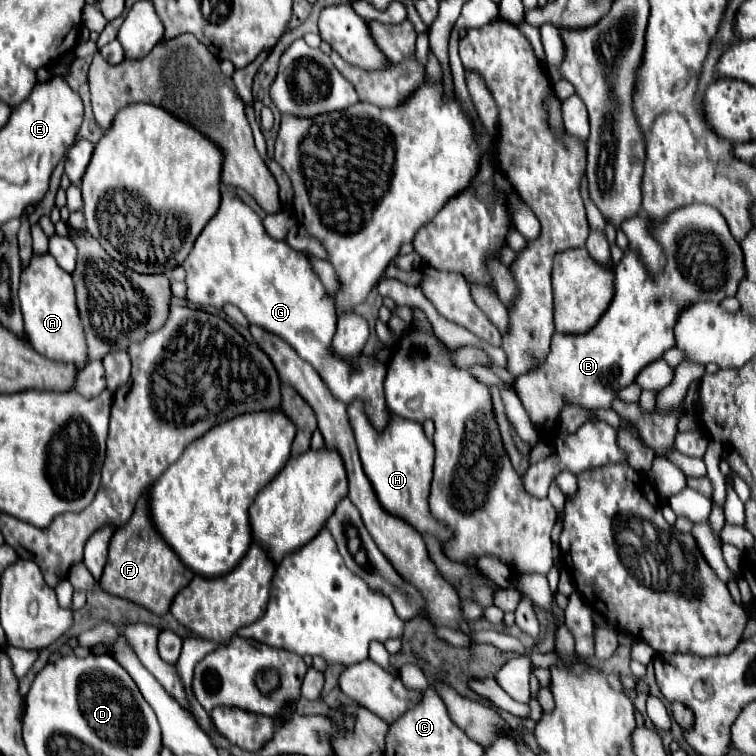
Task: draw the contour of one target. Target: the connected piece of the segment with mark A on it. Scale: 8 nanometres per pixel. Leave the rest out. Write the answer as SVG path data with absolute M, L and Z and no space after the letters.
M34 256L30 266L22 272L22 288L20 288L20 308L24 316L24 328L30 344L38 354L72 364L76 370L84 370L88 364L88 348L84 338L84 328L78 316L76 306L76 290L72 278L56 264L56 260L46 256Z

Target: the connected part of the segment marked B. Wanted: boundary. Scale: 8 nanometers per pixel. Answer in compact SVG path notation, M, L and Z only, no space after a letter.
M690 204L690 206L678 208L672 214L668 214L662 222L650 222L650 234L658 238L658 242L662 244L662 250L666 252L666 268L658 274L650 274L644 262L640 260L640 256L632 248L628 248L624 252L624 258L616 264L616 294L606 314L600 318L600 322L586 334L578 334L578 336L554 334L550 354L542 364L542 368L532 370L524 376L518 376L514 390L518 390L518 398L522 400L526 412L530 412L530 420L536 426L540 424L540 426L552 428L560 408L564 406L564 400L570 400L570 404L576 404L582 408L610 408L618 390L632 384L642 368L662 358L662 354L676 344L674 320L678 320L678 316L682 314L682 308L688 308L690 304L696 304L702 300L720 304L724 298L736 294L738 284L746 276L740 244L732 238L722 214L718 214L712 206Z

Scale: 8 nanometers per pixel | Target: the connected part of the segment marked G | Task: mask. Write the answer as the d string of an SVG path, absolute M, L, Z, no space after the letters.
M222 192L222 204L218 214L206 224L182 266L186 270L186 300L198 306L209 306L207 308L211 312L222 311L226 304L240 308L240 312L248 318L250 324L260 326L270 334L286 340L286 344L290 344L302 360L310 362L336 400L344 402L346 406L354 400L360 400L364 404L364 414L368 416L372 428L378 428L378 432L382 432L390 424L392 412L388 410L384 400L384 364L378 362L374 356L366 356L362 352L354 358L336 358L330 354L330 344L336 332L338 318L332 294L328 294L328 290L316 276L306 254L292 250L284 240L272 240L266 234L258 214L250 206L246 206L238 196Z

